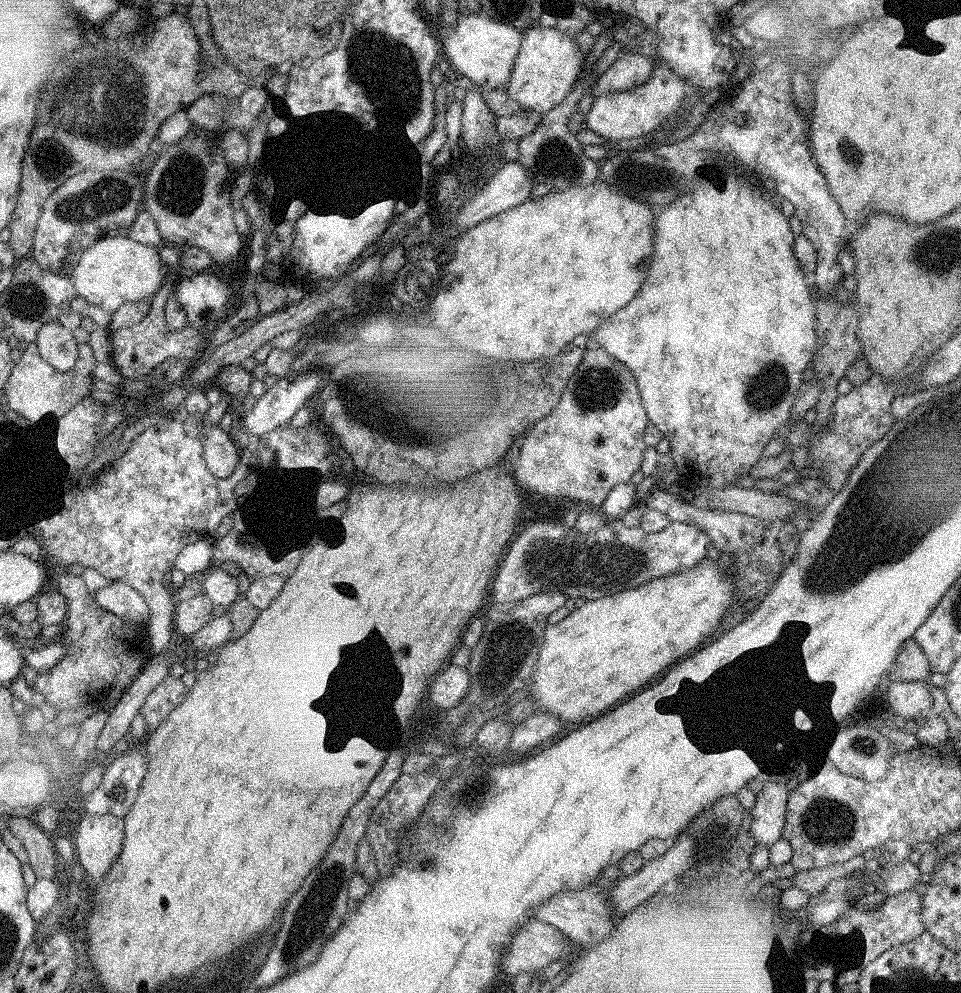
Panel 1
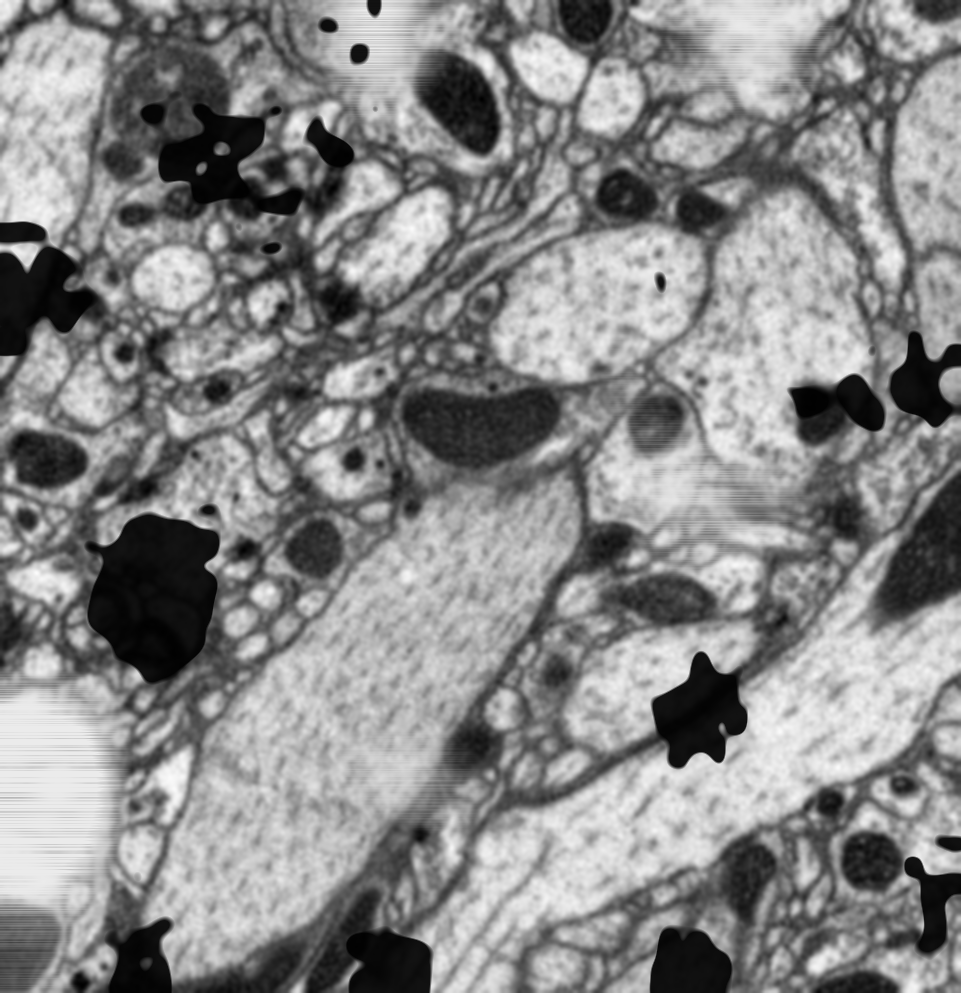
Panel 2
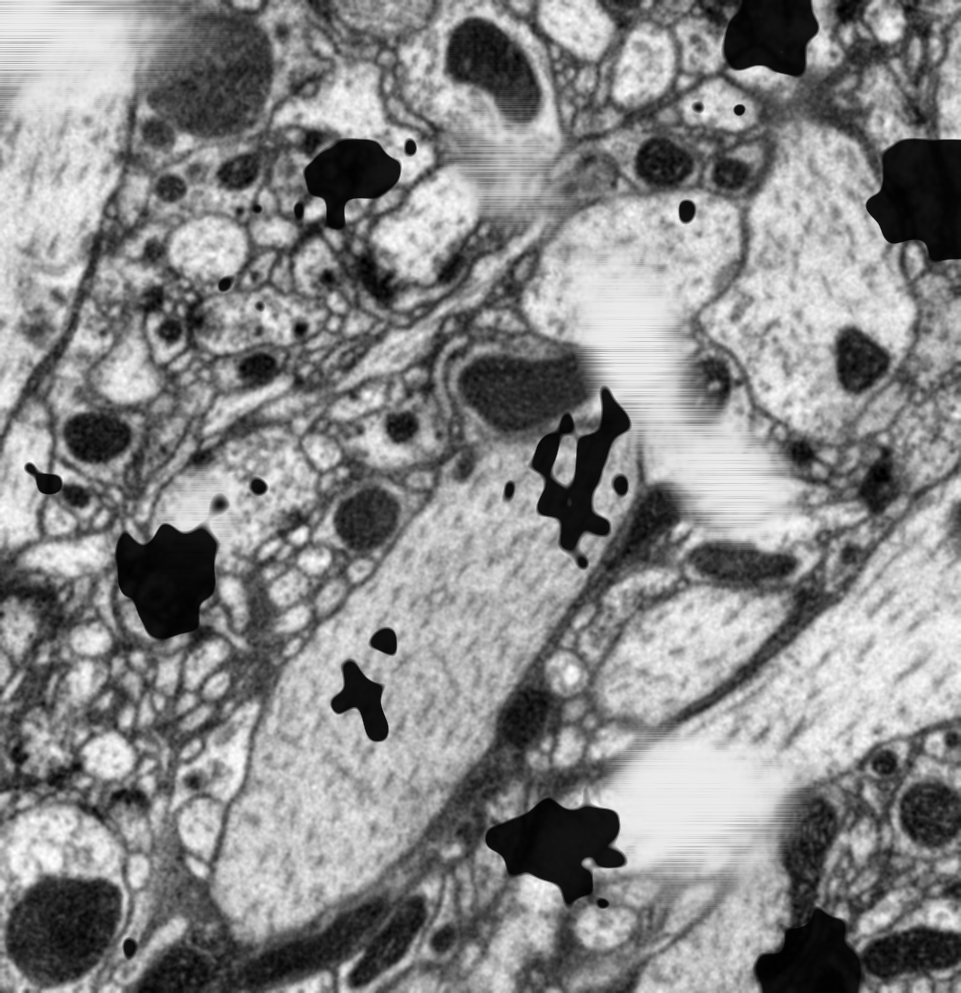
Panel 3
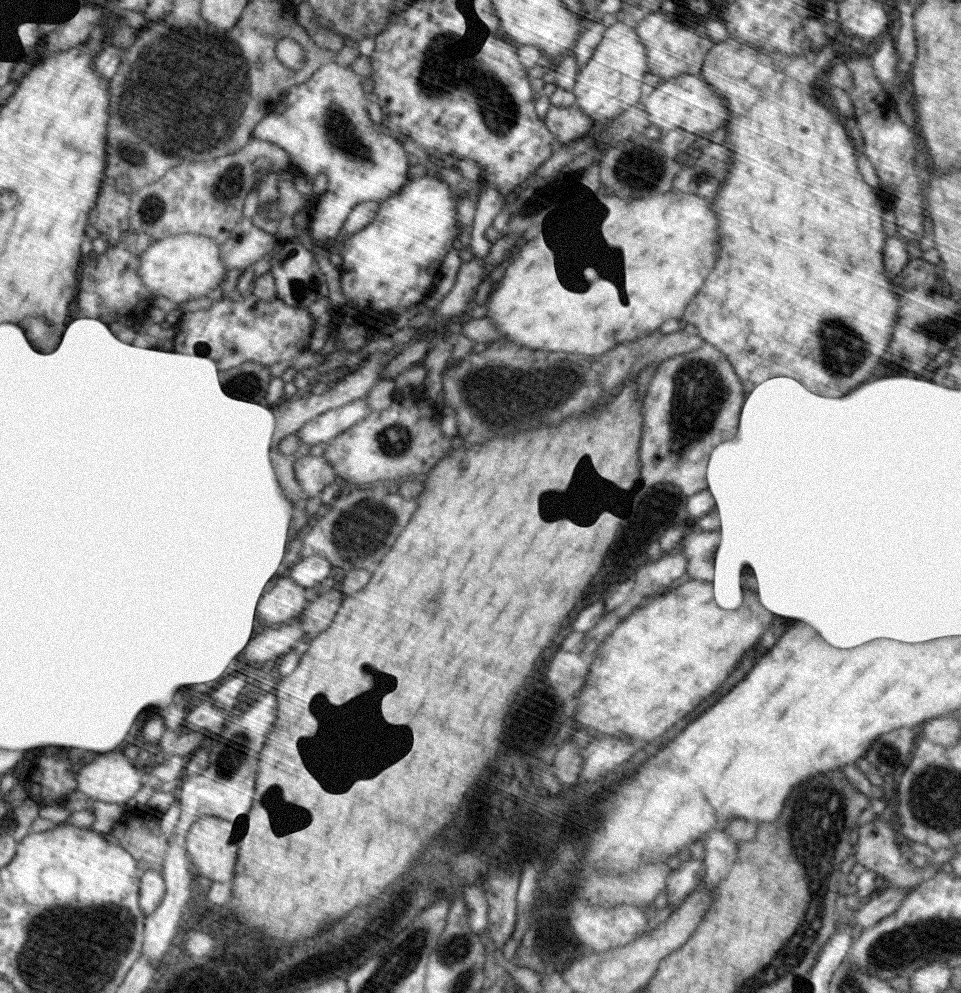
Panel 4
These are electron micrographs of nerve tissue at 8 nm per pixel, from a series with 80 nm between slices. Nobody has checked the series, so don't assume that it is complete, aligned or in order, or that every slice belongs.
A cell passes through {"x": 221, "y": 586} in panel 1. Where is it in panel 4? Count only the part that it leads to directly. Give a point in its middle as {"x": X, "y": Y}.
{"x": 310, "y": 573}

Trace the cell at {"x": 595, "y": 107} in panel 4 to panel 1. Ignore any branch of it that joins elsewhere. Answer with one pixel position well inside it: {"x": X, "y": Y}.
{"x": 550, "y": 64}

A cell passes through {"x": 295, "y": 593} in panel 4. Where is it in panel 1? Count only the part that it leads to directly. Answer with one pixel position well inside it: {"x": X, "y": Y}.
{"x": 191, "y": 616}

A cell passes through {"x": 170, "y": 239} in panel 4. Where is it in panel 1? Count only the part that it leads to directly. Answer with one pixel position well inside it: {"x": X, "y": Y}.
{"x": 117, "y": 271}

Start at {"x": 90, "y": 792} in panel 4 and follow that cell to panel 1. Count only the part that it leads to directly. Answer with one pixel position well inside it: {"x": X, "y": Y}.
{"x": 22, "y": 783}

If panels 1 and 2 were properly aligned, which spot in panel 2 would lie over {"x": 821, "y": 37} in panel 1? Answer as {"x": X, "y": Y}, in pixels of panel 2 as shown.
{"x": 896, "y": 77}

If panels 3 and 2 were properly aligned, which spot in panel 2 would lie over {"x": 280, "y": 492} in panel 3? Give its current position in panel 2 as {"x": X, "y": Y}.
{"x": 230, "y": 520}

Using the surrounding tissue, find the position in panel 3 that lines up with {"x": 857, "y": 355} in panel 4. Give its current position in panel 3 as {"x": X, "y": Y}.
{"x": 869, "y": 364}

